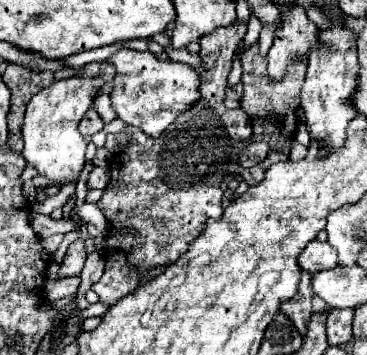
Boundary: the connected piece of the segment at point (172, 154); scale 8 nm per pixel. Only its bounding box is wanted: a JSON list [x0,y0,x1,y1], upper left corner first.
[92,24,252,304]

